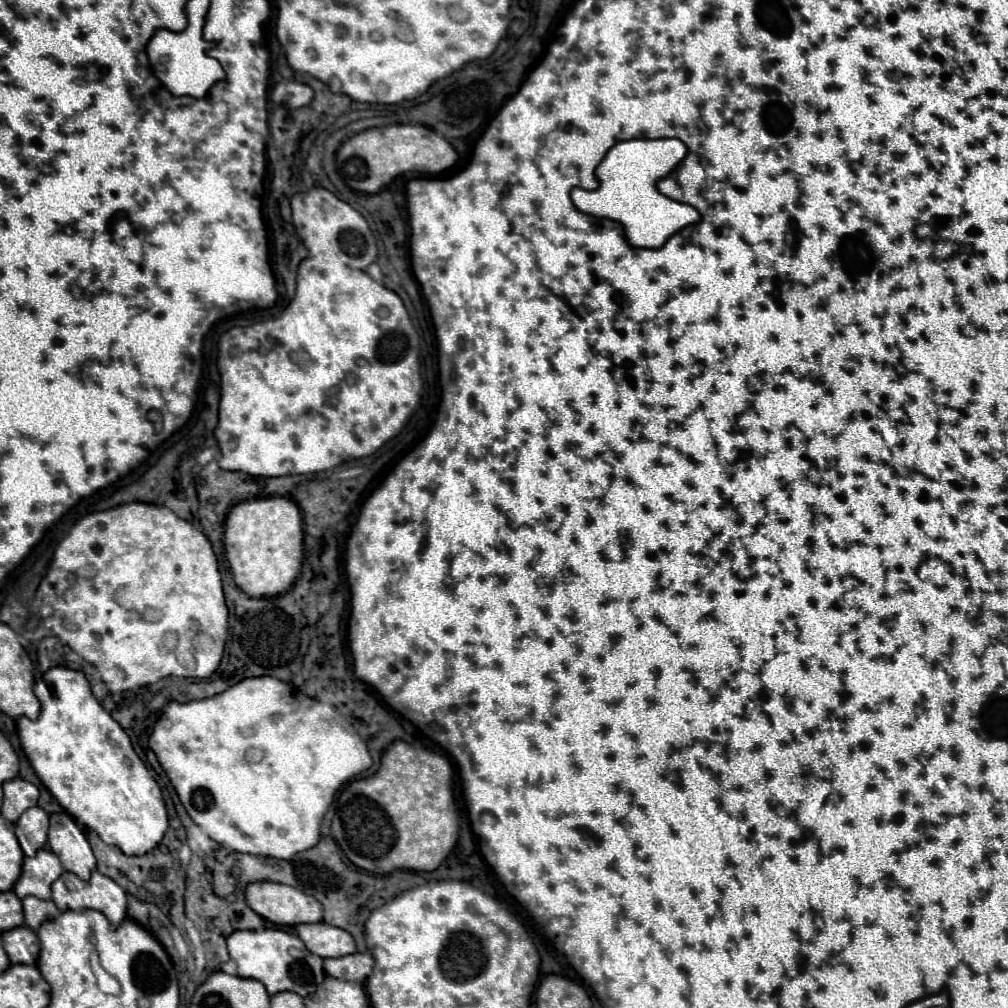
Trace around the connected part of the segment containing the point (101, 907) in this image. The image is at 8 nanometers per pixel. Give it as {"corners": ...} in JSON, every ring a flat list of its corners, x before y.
{"corners":[[63,872,59,880,51,886,53,902,61,910,85,910,93,908,103,912,111,924,119,924,125,920,127,894,125,890,113,882,109,876,101,872,93,872,87,882,77,878,73,872]]}

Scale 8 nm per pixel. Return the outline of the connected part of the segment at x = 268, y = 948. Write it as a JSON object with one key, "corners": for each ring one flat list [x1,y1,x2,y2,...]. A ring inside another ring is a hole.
{"corners":[[279,928,237,930,227,938,227,946,231,960,237,966,237,976,255,978,263,982,269,994,289,990,299,996,307,996,315,992,315,988,325,980,323,958,315,956,313,952,307,952,305,944,293,932]]}

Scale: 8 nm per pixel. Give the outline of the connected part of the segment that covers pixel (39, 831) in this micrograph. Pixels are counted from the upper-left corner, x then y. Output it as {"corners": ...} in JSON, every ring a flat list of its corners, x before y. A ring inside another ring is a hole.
{"corners":[[39,806,29,808,19,818,15,827,15,834,25,856,33,857,37,850,45,846,47,828,49,828,49,814]]}

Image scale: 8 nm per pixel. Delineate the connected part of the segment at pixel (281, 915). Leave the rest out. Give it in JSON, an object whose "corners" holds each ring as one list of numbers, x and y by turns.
{"corners":[[253,882,245,890,247,904,265,920,279,926,321,922,323,908,317,898,277,882]]}

